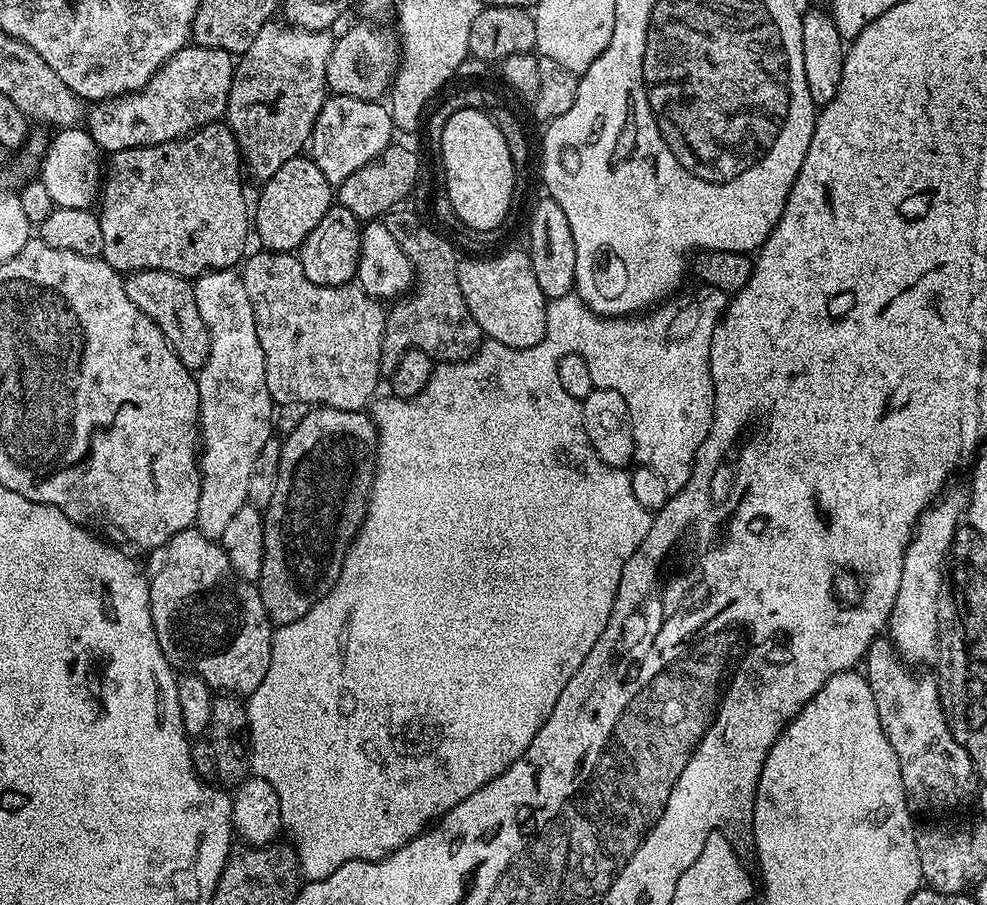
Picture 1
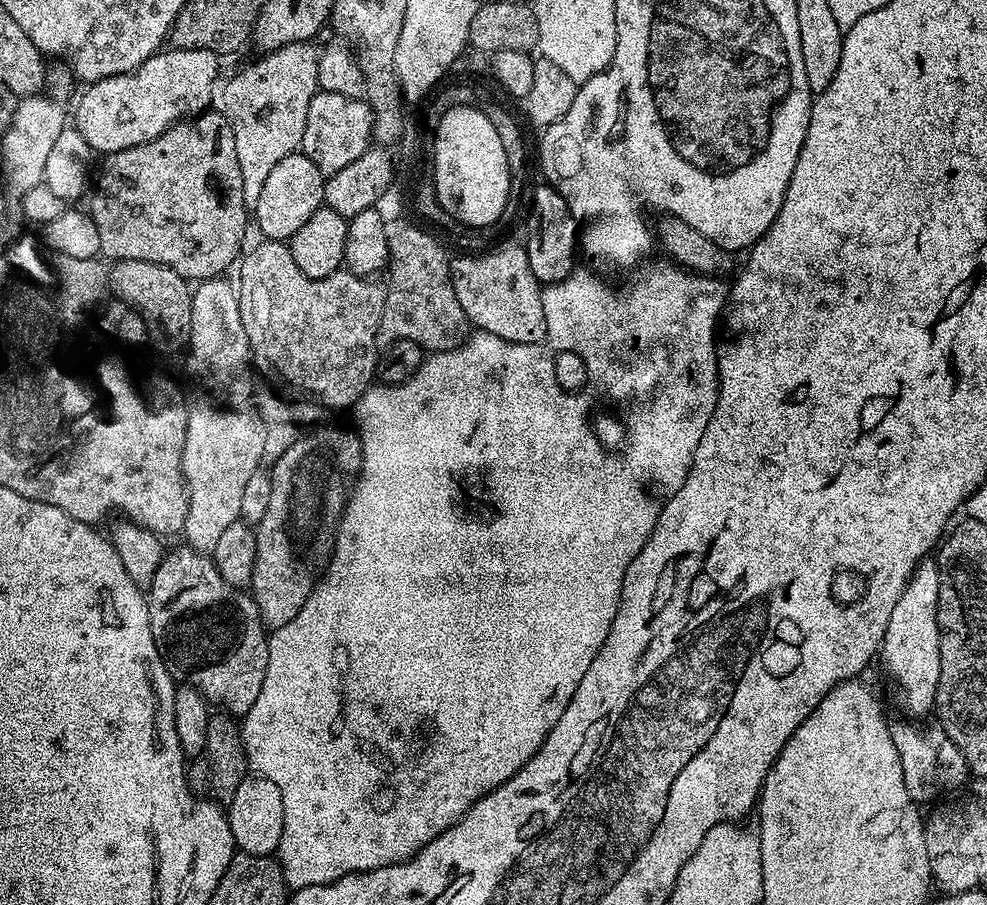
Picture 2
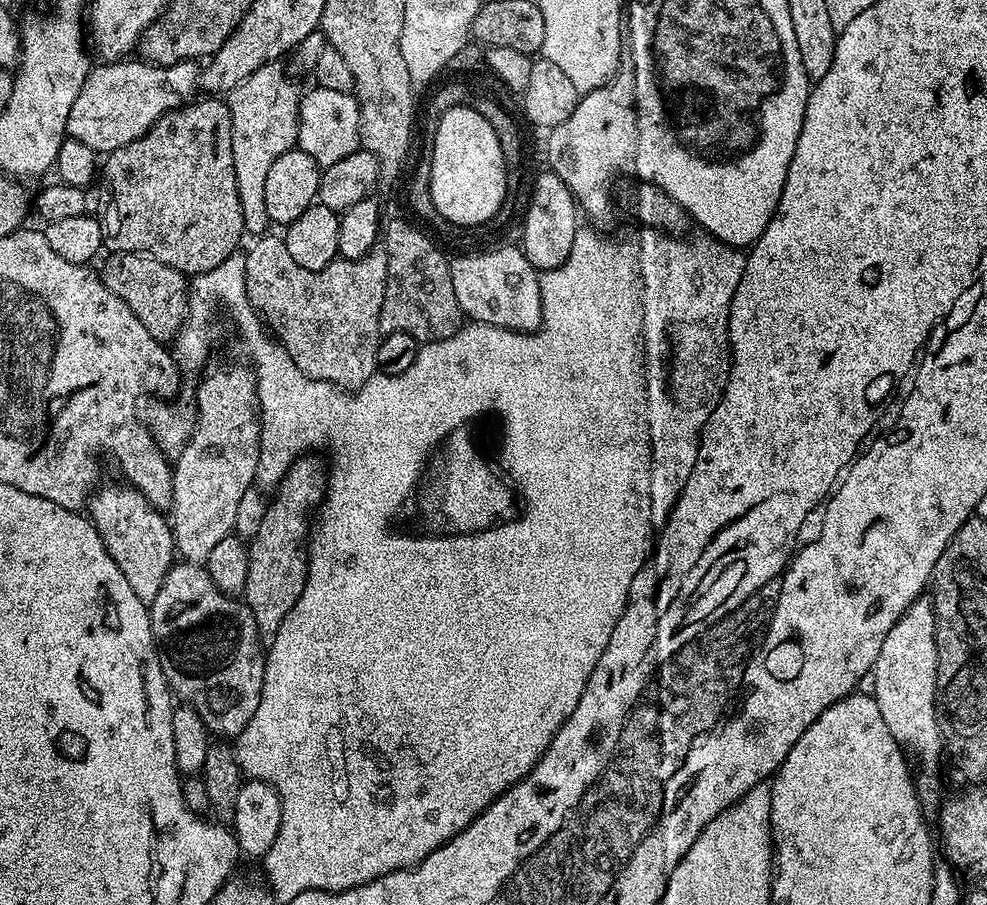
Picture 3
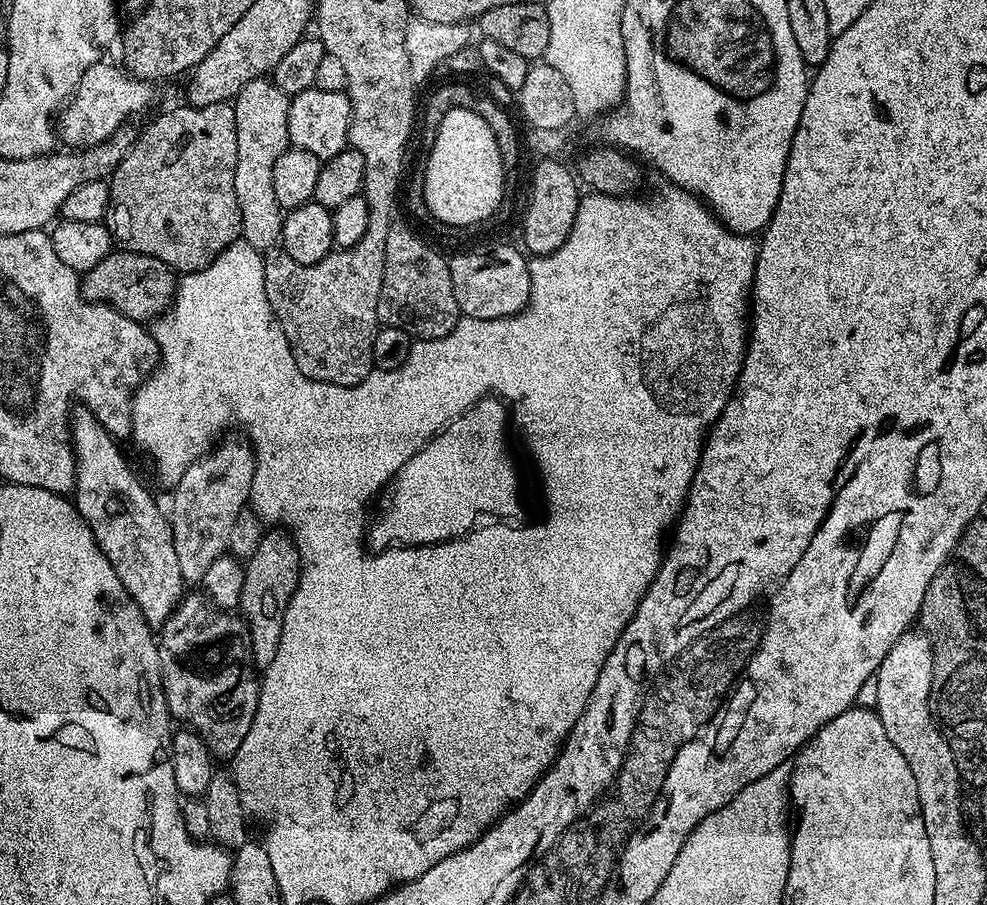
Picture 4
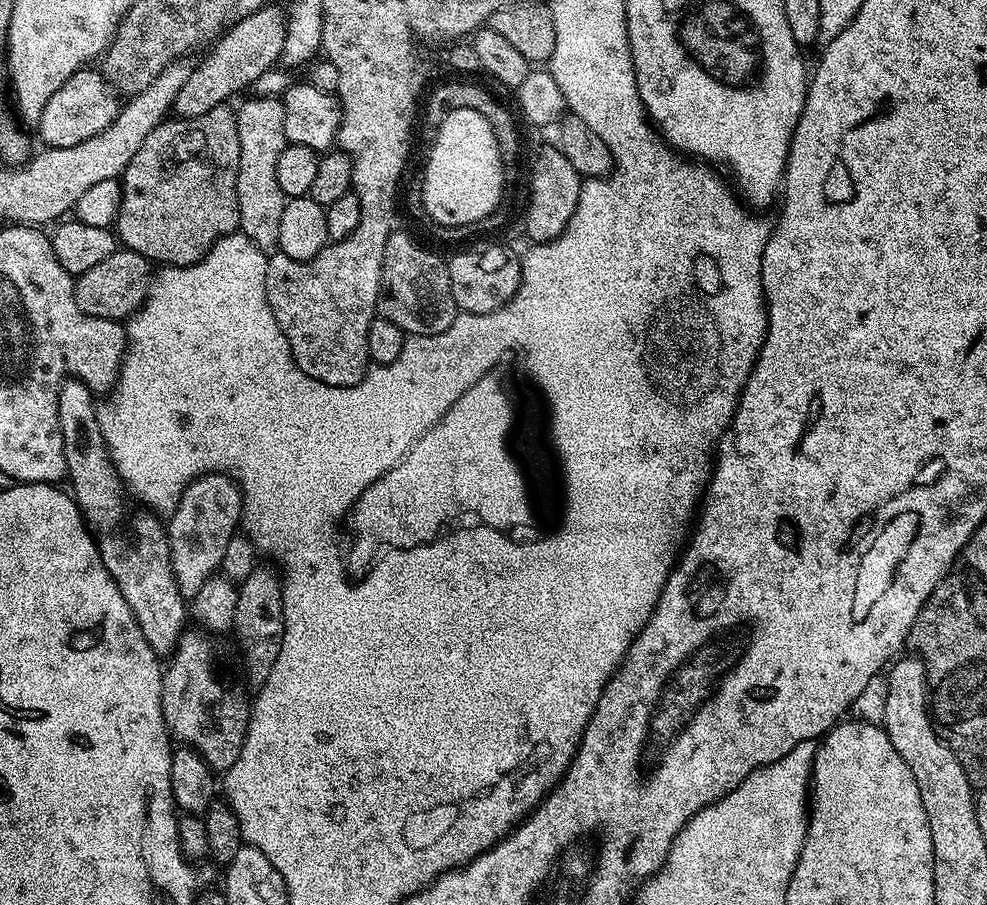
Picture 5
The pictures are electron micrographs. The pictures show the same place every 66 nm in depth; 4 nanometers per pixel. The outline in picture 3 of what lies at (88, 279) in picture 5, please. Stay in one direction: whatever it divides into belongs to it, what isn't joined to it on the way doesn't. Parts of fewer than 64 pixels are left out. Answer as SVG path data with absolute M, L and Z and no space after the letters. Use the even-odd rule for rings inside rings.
M113 252L104 264L102 279L104 285L150 330L150 334L161 342L172 342L185 320L188 319L188 294L190 291L189 277L174 270L174 266L166 266L166 262L158 262L158 258L148 256L144 252Z

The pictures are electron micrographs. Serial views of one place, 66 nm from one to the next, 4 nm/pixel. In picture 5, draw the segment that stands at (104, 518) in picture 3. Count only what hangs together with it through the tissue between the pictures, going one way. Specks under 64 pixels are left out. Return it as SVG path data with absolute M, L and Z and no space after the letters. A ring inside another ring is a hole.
M67 379L60 387L58 394L58 426L62 430L63 453L66 454L68 480L72 482L72 496L80 511L84 515L89 529L95 532L97 544L100 550L100 557L111 577L114 578L118 590L130 606L135 621L146 642L157 656L166 658L176 648L177 642L183 636L187 619L186 600L178 590L177 580L173 574L173 564L170 562L170 550L167 536L167 529L157 515L146 510L134 512L129 508L127 491L117 474L116 467L109 457L105 439L102 438L102 426L98 422L98 404L92 401L94 394L80 380Z

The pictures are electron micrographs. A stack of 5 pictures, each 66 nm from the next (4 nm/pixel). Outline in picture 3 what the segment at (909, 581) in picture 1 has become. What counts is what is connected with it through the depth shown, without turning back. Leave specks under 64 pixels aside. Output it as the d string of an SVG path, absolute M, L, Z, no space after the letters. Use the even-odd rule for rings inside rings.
M921 598L892 625L890 634L886 634L882 642L882 650L876 652L876 665L871 669L875 675L873 696L878 702L878 710L882 710L882 719L890 734L894 734L900 747L914 761L916 797L928 814L939 813L946 792L944 780L940 777L940 759L945 759L946 749L936 717L937 666L934 610L927 599Z

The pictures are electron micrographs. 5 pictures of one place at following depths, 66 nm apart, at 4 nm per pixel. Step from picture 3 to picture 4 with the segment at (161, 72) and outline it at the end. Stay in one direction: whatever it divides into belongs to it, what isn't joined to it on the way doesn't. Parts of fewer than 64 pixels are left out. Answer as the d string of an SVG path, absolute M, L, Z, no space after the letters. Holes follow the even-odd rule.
M107 62L90 66L90 70L82 74L76 91L59 113L59 143L72 150L83 150L106 142L110 134L114 134L131 121L128 120L131 116L140 116L151 106L152 88L153 85L149 81L129 76L123 67L116 65L115 68Z

